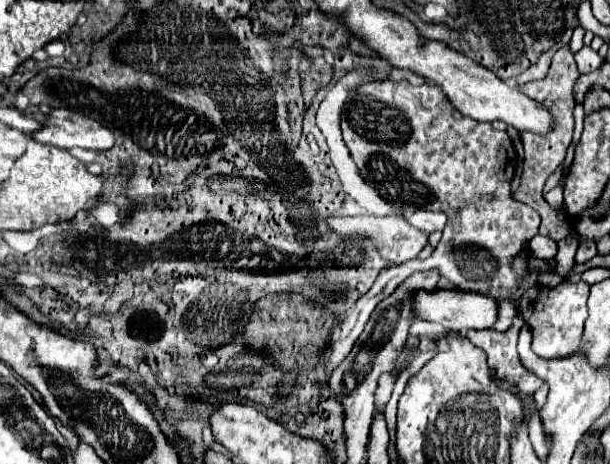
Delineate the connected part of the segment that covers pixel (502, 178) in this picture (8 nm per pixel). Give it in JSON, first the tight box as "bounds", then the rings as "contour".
{"bounds":[325,79,589,377],"contour":[[[407,79],[403,81],[373,81],[365,83],[359,89],[351,91],[341,113],[341,131],[343,141],[351,151],[353,161],[357,163],[363,179],[367,185],[371,185],[379,195],[397,205],[405,215],[411,215],[419,209],[423,211],[445,211],[449,215],[447,227],[443,229],[443,237],[431,257],[425,261],[413,259],[405,265],[387,265],[379,271],[379,283],[373,283],[373,287],[357,299],[353,311],[341,319],[341,337],[331,343],[329,353],[325,353],[325,375],[331,377],[333,371],[341,365],[341,361],[351,353],[357,337],[361,335],[365,323],[369,321],[369,315],[381,303],[385,297],[401,285],[413,271],[425,271],[425,269],[439,269],[445,279],[449,279],[457,289],[469,289],[469,293],[489,293],[493,299],[515,299],[519,307],[519,315],[525,319],[525,323],[533,331],[533,351],[537,355],[566,356],[577,350],[581,343],[583,325],[587,319],[587,297],[589,297],[589,285],[585,281],[569,281],[557,273],[541,273],[529,269],[525,273],[525,279],[517,279],[511,263],[513,257],[521,251],[523,243],[537,235],[539,229],[539,215],[525,203],[519,203],[511,197],[511,181],[515,175],[515,159],[517,153],[513,149],[513,143],[505,131],[493,129],[491,123],[473,121],[473,117],[461,115],[457,109],[451,107],[447,97],[439,87],[421,83],[413,85]]]}

